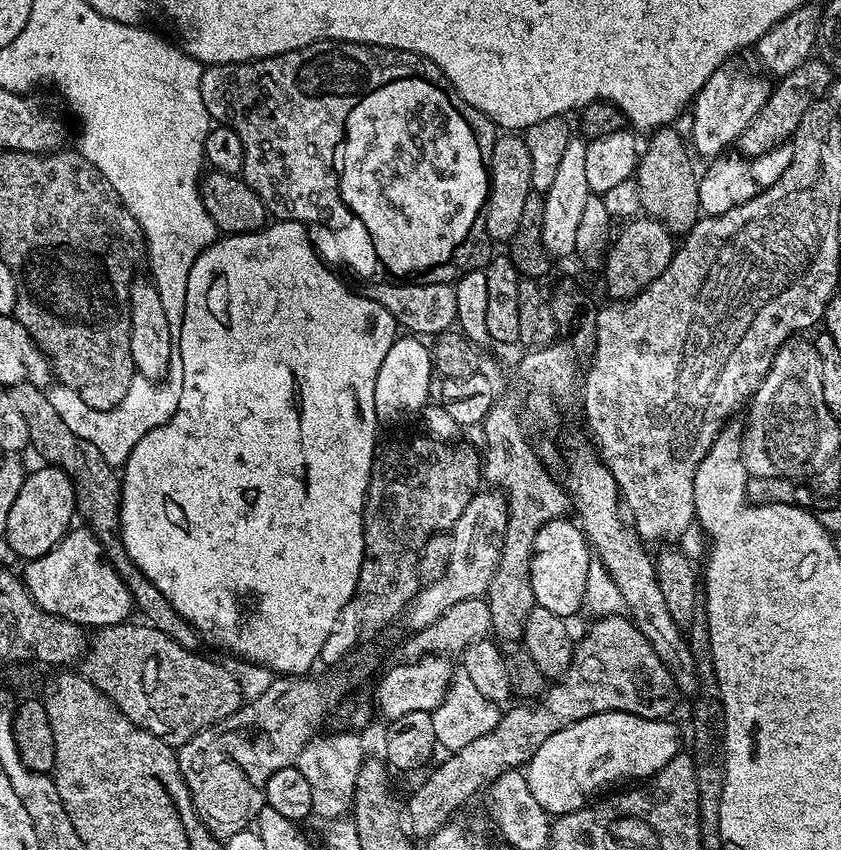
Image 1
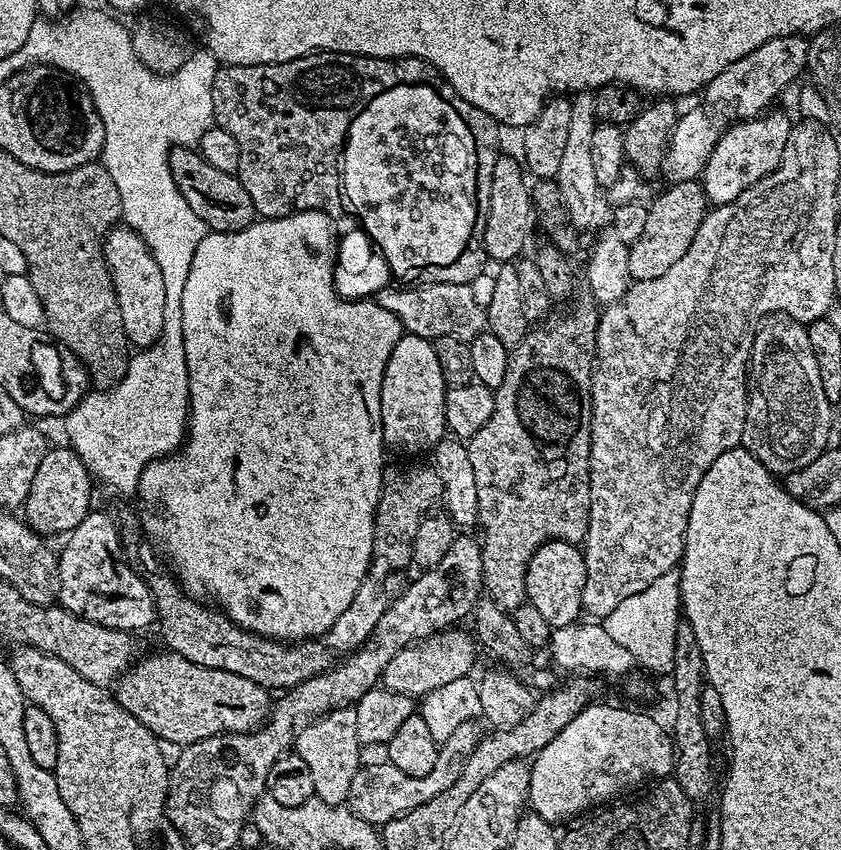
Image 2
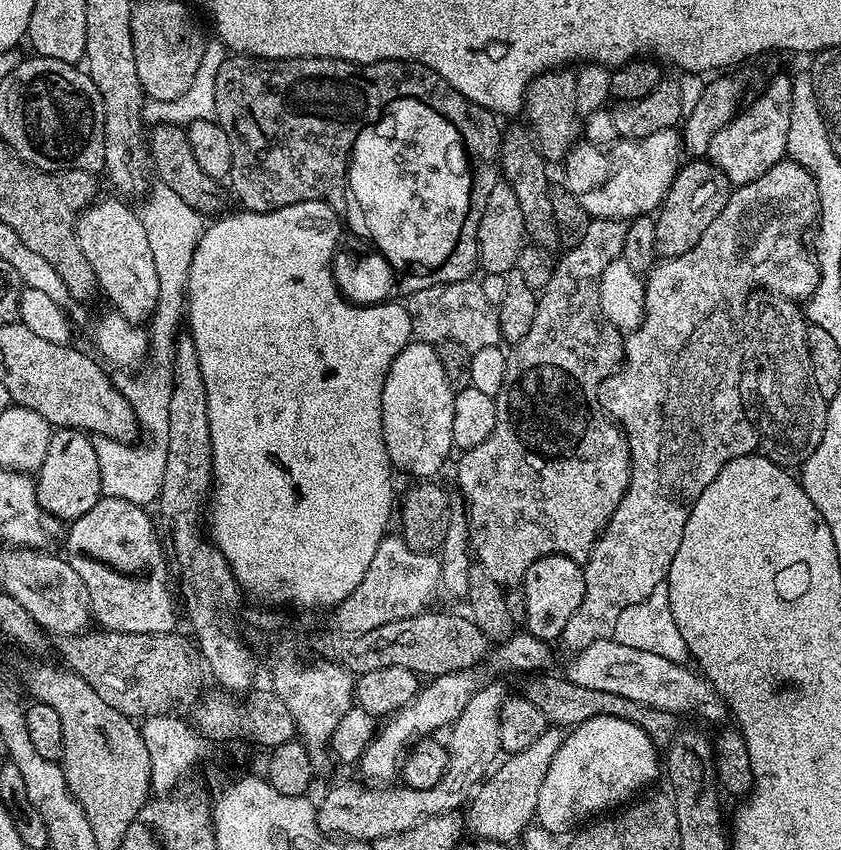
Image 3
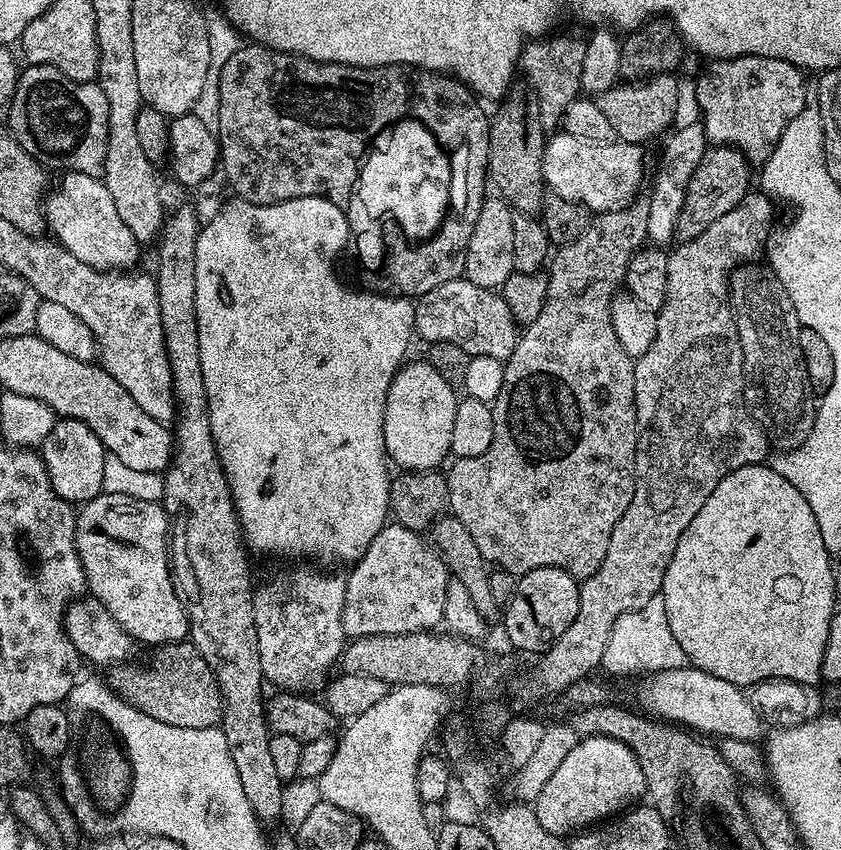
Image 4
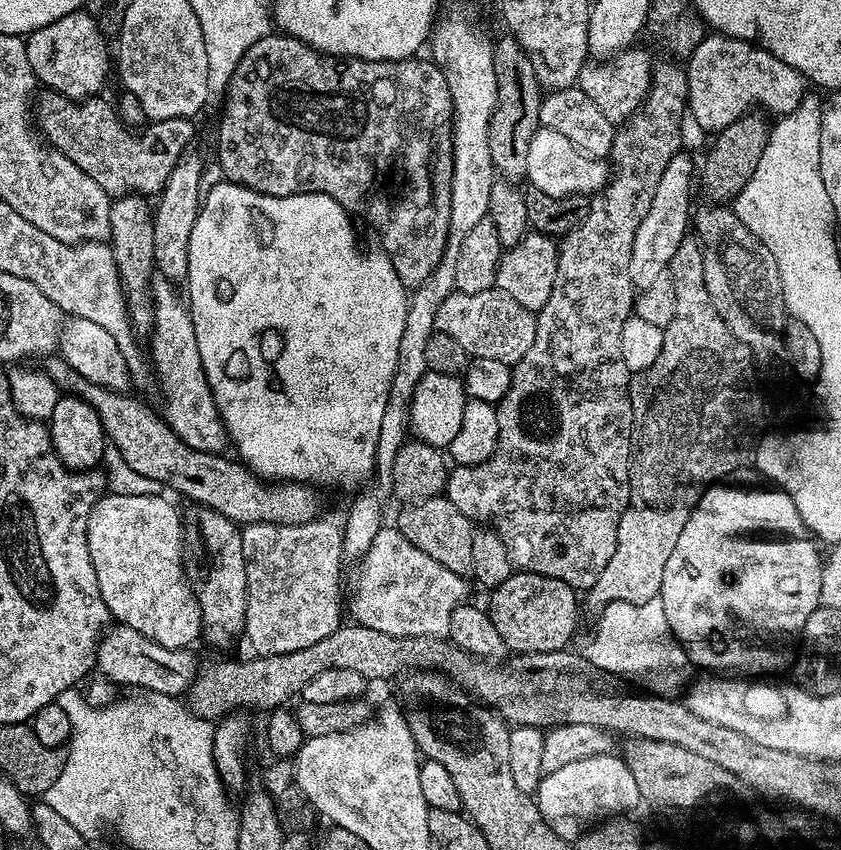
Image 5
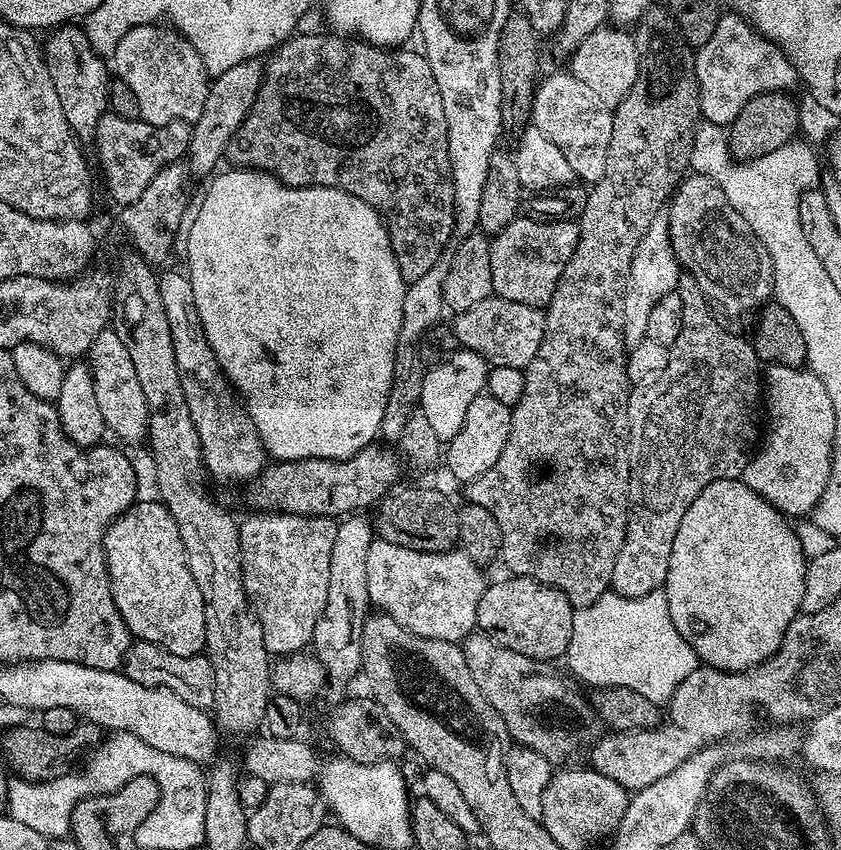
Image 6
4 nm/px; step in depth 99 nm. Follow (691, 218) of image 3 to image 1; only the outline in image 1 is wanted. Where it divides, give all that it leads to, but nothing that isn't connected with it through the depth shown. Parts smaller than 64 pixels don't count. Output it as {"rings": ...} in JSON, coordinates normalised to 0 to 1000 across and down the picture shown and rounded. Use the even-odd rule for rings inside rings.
{"rings":[[[762,252],[748,258],[743,264],[747,265],[734,278],[731,274],[716,306],[718,334],[728,347],[727,352],[732,355],[750,353],[768,336],[773,336],[773,332],[778,332],[778,327],[782,327],[782,322],[787,322],[787,318],[797,313],[801,295],[800,274],[795,273],[787,261]]]}

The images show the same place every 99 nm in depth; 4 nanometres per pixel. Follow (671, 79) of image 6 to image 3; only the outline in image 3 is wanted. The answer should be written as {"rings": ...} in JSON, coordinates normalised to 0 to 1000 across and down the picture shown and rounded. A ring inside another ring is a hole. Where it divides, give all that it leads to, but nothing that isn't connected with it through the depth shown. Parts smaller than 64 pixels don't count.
{"rings":[[[700,258],[692,285],[674,293],[669,298],[672,301],[658,309],[656,326],[641,345],[635,380],[625,392],[625,398],[621,398],[615,405],[610,405],[603,411],[600,445],[597,446],[596,458],[587,467],[590,473],[587,506],[583,511],[583,515],[578,515],[578,520],[546,533],[547,542],[542,546],[542,569],[547,573],[546,582],[554,589],[559,645],[570,667],[576,668],[578,675],[583,675],[583,680],[587,680],[587,685],[592,685],[597,689],[617,688],[623,681],[625,671],[630,671],[630,666],[635,666],[635,661],[640,661],[640,656],[659,654],[667,648],[666,635],[673,634],[674,631],[700,631],[700,633],[712,631],[747,575],[747,568],[751,561],[751,535],[747,528],[747,518],[738,508],[736,499],[713,479],[711,465],[713,452],[737,432],[742,422],[742,400],[738,392],[729,386],[716,369],[716,360],[711,351],[711,332],[716,327],[716,318],[721,318],[721,313],[725,313],[725,308],[738,305],[746,269],[746,262],[741,259]]]}

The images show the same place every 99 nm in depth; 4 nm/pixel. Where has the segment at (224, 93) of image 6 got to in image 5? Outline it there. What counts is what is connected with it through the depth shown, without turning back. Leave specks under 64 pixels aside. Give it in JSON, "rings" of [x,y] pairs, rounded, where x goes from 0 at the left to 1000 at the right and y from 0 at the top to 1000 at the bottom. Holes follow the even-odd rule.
{"rings":[[[225,176],[219,180],[219,185],[212,191],[212,195],[203,201],[202,209],[197,219],[188,228],[188,234],[183,240],[181,260],[183,261],[183,308],[184,319],[194,328],[206,332],[219,332],[224,328],[224,305],[226,304],[226,275],[231,272],[231,261],[238,251],[240,239],[240,220],[238,215],[243,212],[243,188],[233,180],[233,176]]]}

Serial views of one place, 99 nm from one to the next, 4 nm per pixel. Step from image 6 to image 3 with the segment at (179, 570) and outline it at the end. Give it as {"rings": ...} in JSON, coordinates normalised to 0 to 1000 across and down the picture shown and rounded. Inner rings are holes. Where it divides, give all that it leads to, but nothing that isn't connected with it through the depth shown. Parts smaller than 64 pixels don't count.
{"rings":[[[124,584],[112,594],[107,600],[102,600],[102,605],[98,605],[98,609],[84,613],[82,624],[78,626],[78,635],[81,631],[81,649],[78,648],[78,658],[83,666],[88,666],[88,671],[98,680],[98,689],[100,691],[101,699],[105,700],[105,713],[107,716],[107,725],[111,731],[114,729],[120,740],[130,744],[153,744],[155,746],[197,746],[206,742],[209,735],[209,715],[212,720],[212,711],[205,707],[205,696],[200,693],[200,682],[202,687],[202,669],[200,660],[195,653],[195,641],[191,632],[188,629],[187,618],[175,607],[172,599],[168,594],[159,591],[150,591],[145,586],[131,586]]]}

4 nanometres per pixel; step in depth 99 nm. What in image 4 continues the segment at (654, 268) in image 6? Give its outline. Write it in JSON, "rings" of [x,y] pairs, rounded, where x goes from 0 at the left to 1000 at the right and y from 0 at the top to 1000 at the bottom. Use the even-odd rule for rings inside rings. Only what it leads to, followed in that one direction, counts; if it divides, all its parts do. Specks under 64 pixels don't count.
{"rings":[[[832,144],[807,147],[788,161],[787,168],[790,168],[790,175],[786,176],[785,189],[780,193],[775,227],[769,227],[768,231],[771,238],[768,271],[771,282],[780,289],[794,289],[800,286],[804,278],[804,262],[811,252],[811,242],[816,238],[816,224],[820,219],[820,209],[825,200],[830,200],[830,191],[835,191],[835,181],[844,172],[837,156],[837,147]]]}

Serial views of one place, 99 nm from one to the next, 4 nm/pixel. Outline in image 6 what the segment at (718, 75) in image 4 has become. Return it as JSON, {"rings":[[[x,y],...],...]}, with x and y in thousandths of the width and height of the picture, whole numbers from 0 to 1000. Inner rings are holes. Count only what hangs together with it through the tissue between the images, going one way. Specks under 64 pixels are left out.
{"rings":[[[874,16],[857,18],[844,49],[826,58],[825,65],[832,135],[843,146],[870,146],[892,115],[912,108],[937,108],[949,99],[946,79],[938,73],[932,60]]]}

